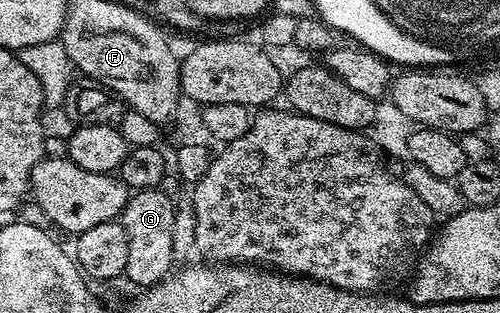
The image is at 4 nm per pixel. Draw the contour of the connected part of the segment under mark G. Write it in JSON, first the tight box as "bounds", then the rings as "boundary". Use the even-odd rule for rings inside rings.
{"bounds":[118,189,175,288],"boundary":[[[163,189],[137,190],[129,193],[128,202],[120,213],[118,221],[126,228],[126,240],[130,243],[130,253],[126,259],[123,277],[129,278],[136,288],[157,286],[173,273],[173,229],[175,204],[171,197],[163,194]]]}

